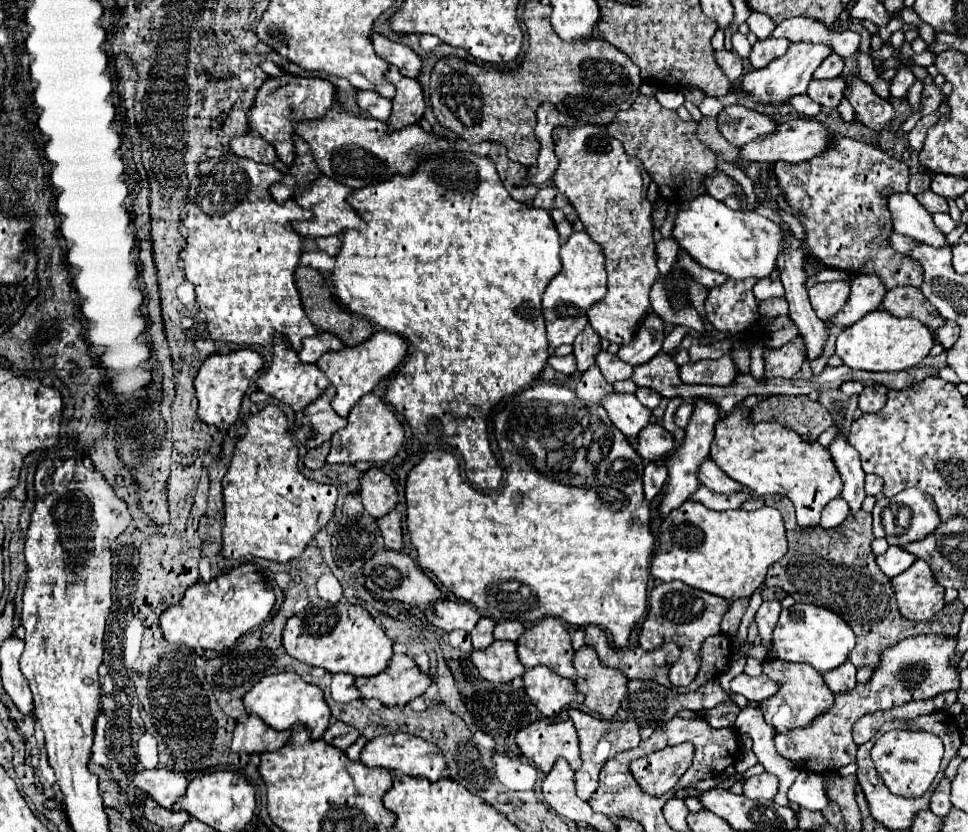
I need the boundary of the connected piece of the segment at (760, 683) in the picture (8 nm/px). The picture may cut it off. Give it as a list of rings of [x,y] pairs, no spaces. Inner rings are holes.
[[[741,673],[731,681],[729,687],[733,693],[741,693],[751,703],[761,703],[761,701],[773,697],[773,693],[777,693],[775,681],[769,681],[769,677],[765,677],[765,675],[749,677],[749,675]]]

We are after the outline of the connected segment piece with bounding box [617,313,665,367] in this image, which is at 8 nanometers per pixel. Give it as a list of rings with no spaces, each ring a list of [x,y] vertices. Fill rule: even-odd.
[[[649,313],[643,325],[639,327],[635,341],[629,345],[621,345],[617,357],[633,367],[649,363],[661,351],[663,341],[665,341],[665,325],[655,313]]]

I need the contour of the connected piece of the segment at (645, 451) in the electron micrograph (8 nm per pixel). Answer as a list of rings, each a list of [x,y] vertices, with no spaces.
[[[661,423],[647,425],[637,437],[637,453],[643,461],[659,463],[675,449],[675,437]]]

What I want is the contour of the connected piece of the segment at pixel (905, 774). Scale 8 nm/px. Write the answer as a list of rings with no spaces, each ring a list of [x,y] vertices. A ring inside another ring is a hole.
[[[893,731],[885,733],[881,741],[873,745],[871,757],[891,793],[901,797],[921,797],[939,773],[939,765],[943,759],[943,743],[933,733],[925,731]]]

